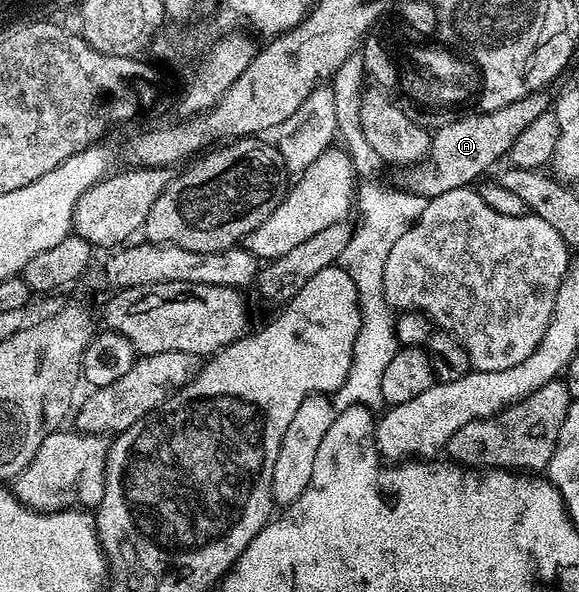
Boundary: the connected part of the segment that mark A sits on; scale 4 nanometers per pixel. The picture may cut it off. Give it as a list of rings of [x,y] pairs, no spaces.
[[[536,91],[500,109],[474,111],[470,115],[448,122],[431,134],[429,159],[407,166],[403,170],[404,179],[400,182],[401,186],[412,194],[429,199],[448,193],[451,189],[473,184],[473,180],[479,180],[484,175],[482,173],[503,154],[505,156],[511,152],[514,141],[523,129],[550,109],[550,97],[548,101],[547,95],[547,92]]]

